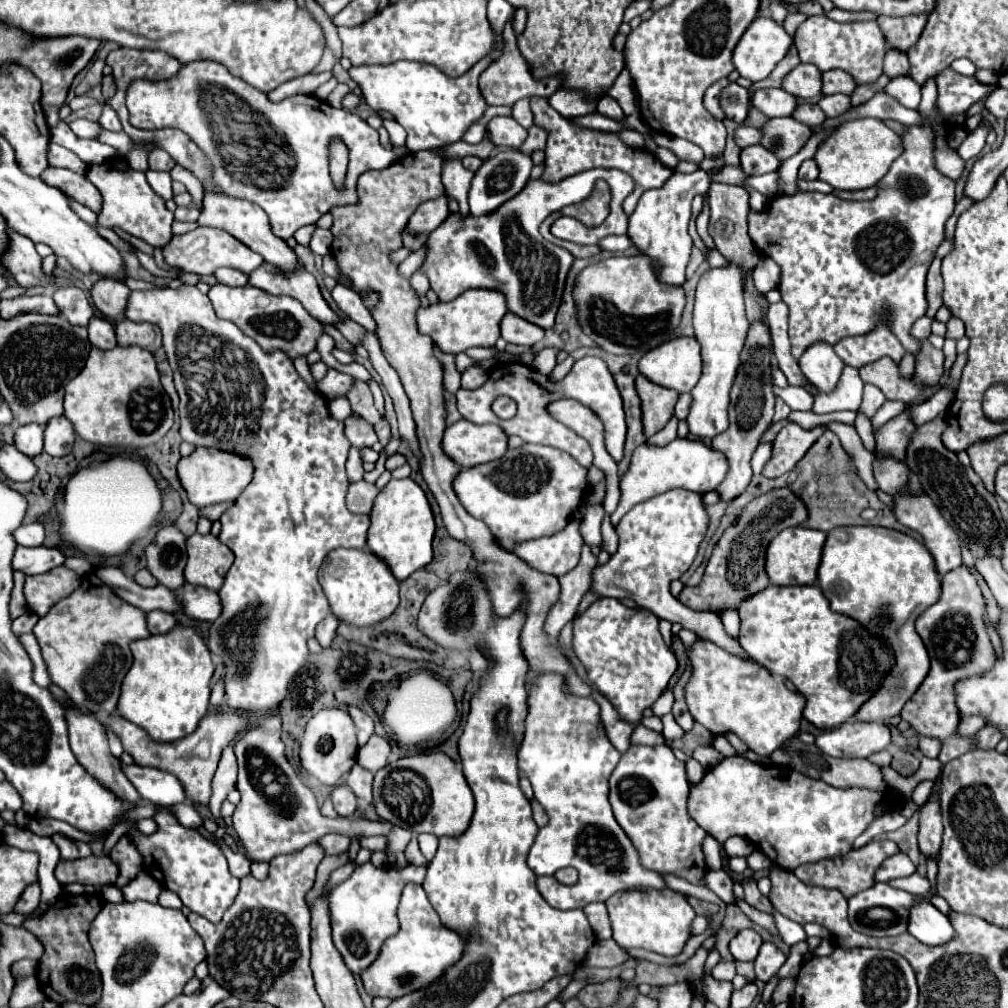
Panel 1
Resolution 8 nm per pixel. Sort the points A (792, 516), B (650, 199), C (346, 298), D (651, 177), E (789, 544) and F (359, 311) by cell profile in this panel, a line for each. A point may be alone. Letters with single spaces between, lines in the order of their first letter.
A
B
C F
D
E

